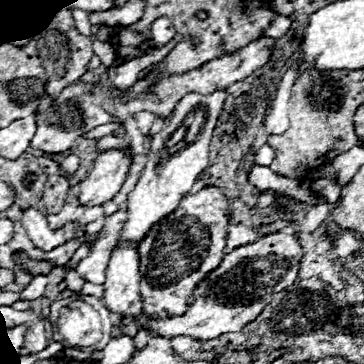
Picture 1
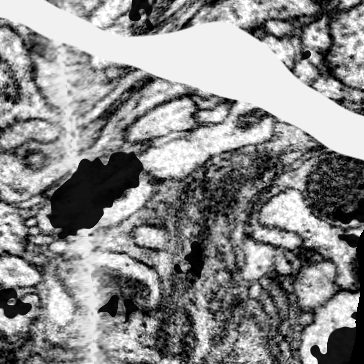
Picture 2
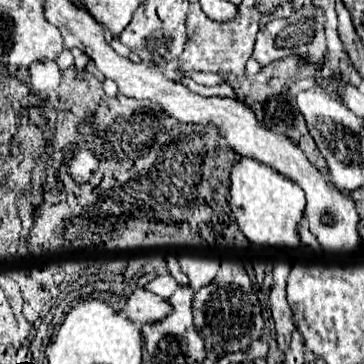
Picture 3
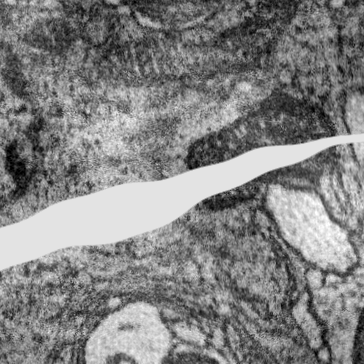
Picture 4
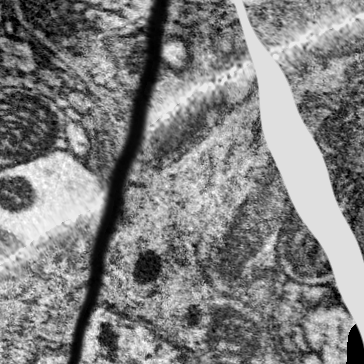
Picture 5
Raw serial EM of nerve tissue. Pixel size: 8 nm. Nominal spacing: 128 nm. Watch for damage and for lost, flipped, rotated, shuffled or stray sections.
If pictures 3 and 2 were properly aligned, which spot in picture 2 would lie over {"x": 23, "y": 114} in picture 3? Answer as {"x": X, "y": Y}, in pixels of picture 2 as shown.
{"x": 56, "y": 338}

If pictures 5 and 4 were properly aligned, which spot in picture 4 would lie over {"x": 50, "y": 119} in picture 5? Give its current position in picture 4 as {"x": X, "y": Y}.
{"x": 211, "y": 362}

